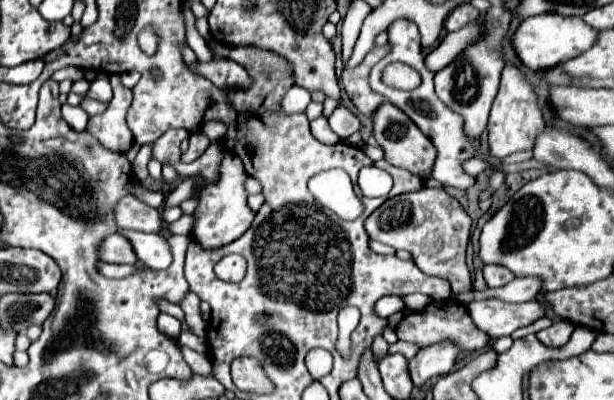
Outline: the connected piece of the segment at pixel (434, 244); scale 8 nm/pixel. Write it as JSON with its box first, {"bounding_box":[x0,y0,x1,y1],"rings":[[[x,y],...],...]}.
{"bounding_box":[366,187,472,295],"rings":[[[422,187],[412,193],[390,197],[366,219],[366,231],[370,239],[390,245],[396,251],[408,251],[414,257],[414,263],[418,263],[420,271],[450,281],[456,295],[472,291],[472,279],[466,267],[470,225],[472,219],[466,215],[462,205],[444,189],[434,187]]]}

